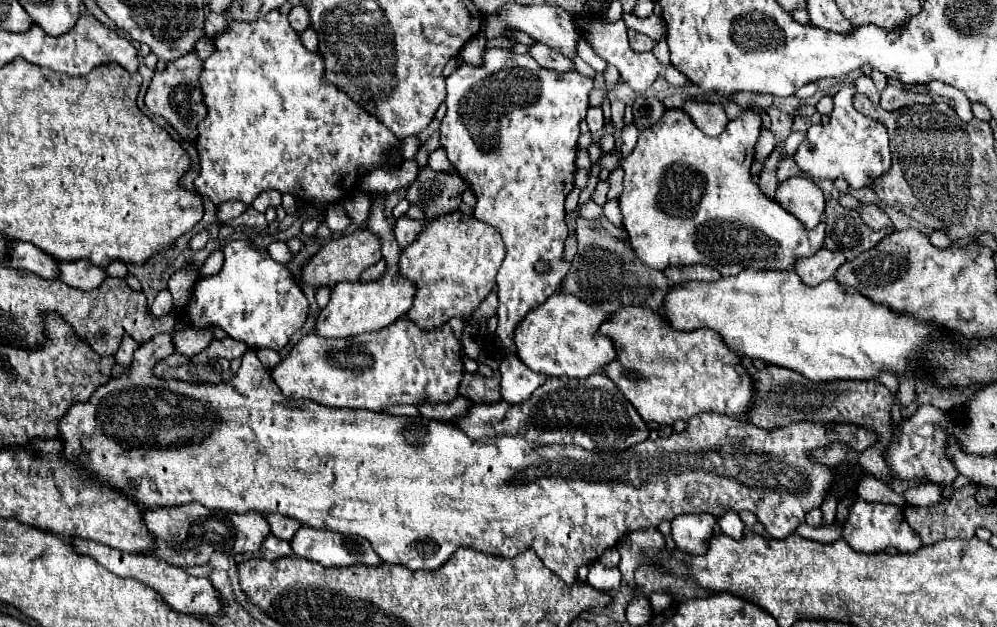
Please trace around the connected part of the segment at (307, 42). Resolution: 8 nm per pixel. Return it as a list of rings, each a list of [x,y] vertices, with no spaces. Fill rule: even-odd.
[[[308,27],[306,31],[302,31],[302,43],[310,51],[318,49],[318,39],[316,39],[316,29],[314,27]]]

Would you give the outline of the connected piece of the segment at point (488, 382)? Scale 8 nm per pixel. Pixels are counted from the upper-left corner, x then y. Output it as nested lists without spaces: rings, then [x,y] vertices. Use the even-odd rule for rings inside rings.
[[[498,369],[494,371],[492,377],[482,377],[480,373],[464,373],[458,393],[468,397],[474,403],[496,403],[502,399],[500,395],[500,377]]]

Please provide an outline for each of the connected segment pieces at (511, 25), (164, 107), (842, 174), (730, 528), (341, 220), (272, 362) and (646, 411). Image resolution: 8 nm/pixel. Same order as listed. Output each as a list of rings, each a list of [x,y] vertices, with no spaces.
[[[502,5],[502,9],[498,9],[492,15],[486,15],[484,21],[484,35],[488,39],[496,39],[496,37],[504,37],[508,31],[522,31],[528,33],[532,39],[548,45],[554,51],[564,53],[566,57],[574,59],[576,55],[576,43],[580,39],[580,33],[572,21],[572,17],[560,9],[560,7],[552,7],[552,5]]]
[[[188,53],[178,61],[170,61],[162,73],[156,73],[152,77],[148,93],[144,97],[150,113],[162,115],[180,133],[182,139],[190,141],[196,141],[196,123],[206,117],[206,107],[202,103],[202,91],[198,83],[200,73],[202,73],[202,61],[198,59],[196,53]]]
[[[842,87],[834,95],[834,111],[830,113],[828,125],[812,125],[806,133],[806,139],[794,153],[794,161],[802,173],[812,179],[846,179],[850,187],[860,189],[870,185],[874,177],[890,169],[890,149],[886,127],[870,117],[864,117],[854,109],[852,99],[856,93],[854,87]]]
[[[726,511],[726,513],[720,517],[718,525],[720,525],[720,531],[722,531],[724,535],[730,535],[730,537],[734,537],[734,539],[742,539],[742,535],[744,535],[744,523],[740,521],[740,517],[738,517],[736,511]]]
[[[331,203],[326,209],[326,224],[331,229],[332,232],[344,232],[346,227],[351,224],[350,218],[347,216],[343,210],[343,206],[340,203]]]
[[[258,349],[256,353],[258,353],[258,357],[266,369],[274,369],[280,363],[280,355],[272,349]]]
[[[622,307],[606,323],[600,325],[598,333],[610,337],[616,347],[616,359],[604,367],[604,373],[618,385],[624,397],[638,409],[640,417],[648,421],[656,421],[660,425],[672,425],[674,421],[682,419],[688,421],[698,413],[720,413],[720,415],[734,415],[744,417],[750,409],[750,401],[754,395],[754,379],[742,367],[742,361],[728,345],[718,337],[718,333],[710,329],[698,331],[676,331],[670,327],[666,317],[658,311],[646,307]]]

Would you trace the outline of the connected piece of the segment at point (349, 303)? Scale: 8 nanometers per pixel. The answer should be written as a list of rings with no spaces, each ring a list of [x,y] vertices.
[[[374,195],[368,229],[374,231],[376,235],[380,235],[382,255],[384,255],[384,261],[386,261],[386,271],[380,279],[376,279],[372,283],[364,283],[364,281],[342,281],[342,283],[338,283],[332,289],[330,303],[322,309],[318,321],[316,321],[316,333],[320,337],[338,339],[338,337],[354,337],[354,335],[360,335],[360,333],[384,329],[386,325],[390,325],[398,317],[406,315],[410,305],[412,305],[416,287],[412,285],[410,279],[400,277],[400,273],[398,273],[400,245],[398,245],[396,237],[392,235],[392,229],[390,229],[386,217],[384,217],[384,195]]]

